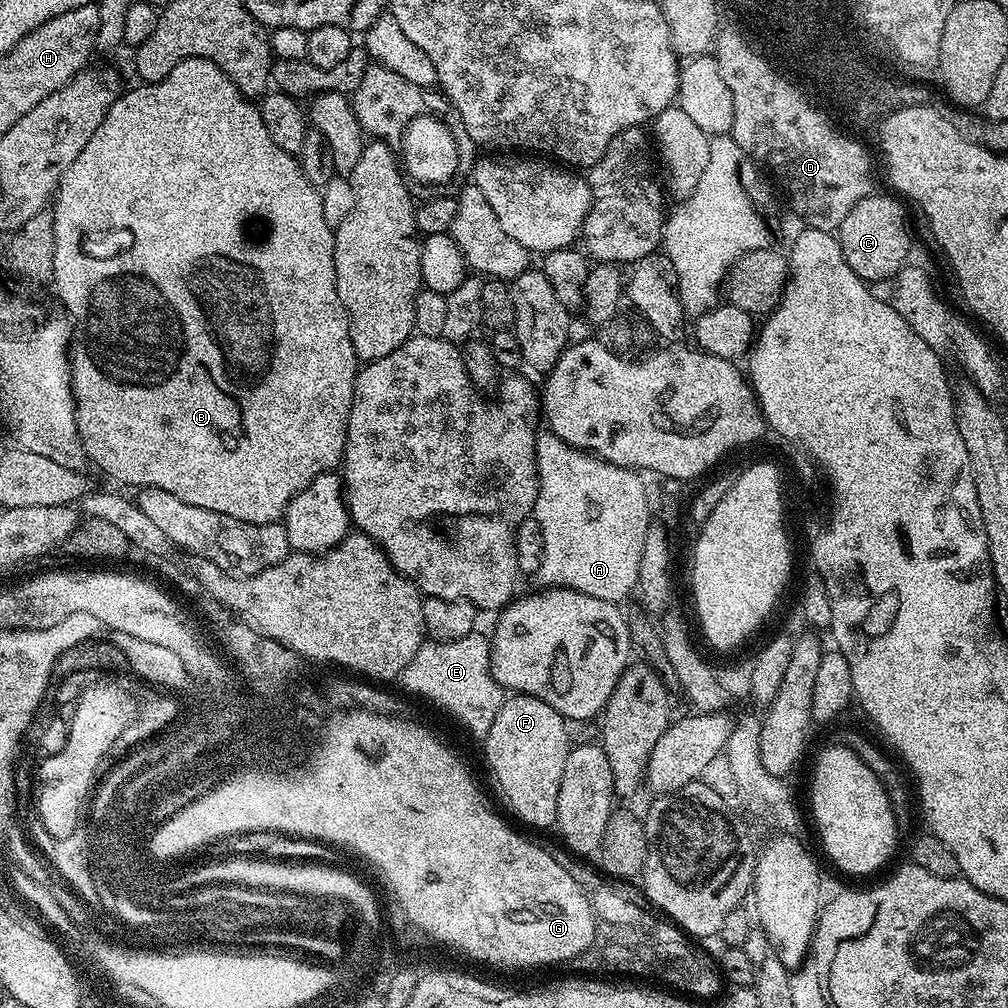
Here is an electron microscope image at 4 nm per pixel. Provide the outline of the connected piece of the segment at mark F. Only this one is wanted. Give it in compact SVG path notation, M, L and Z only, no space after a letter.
M512 694L494 717L490 730L482 738L488 768L512 812L532 828L552 828L558 810L558 790L562 770L570 751L568 728L564 716L546 702L533 696Z

